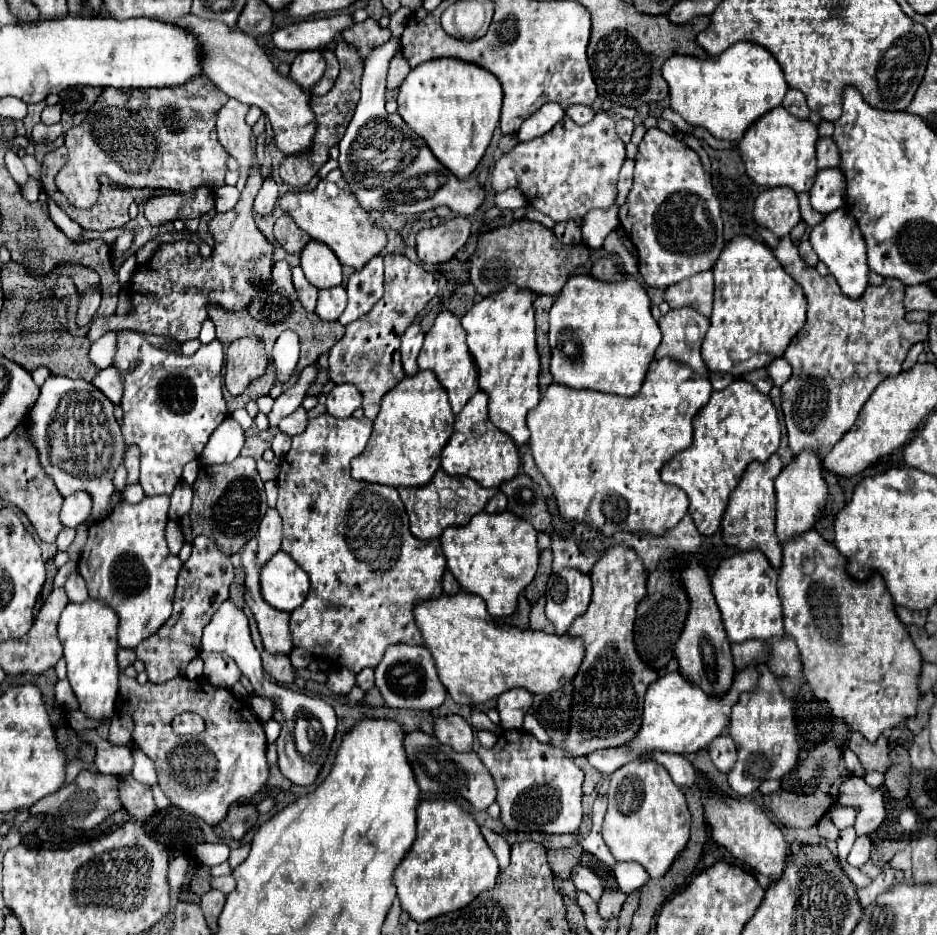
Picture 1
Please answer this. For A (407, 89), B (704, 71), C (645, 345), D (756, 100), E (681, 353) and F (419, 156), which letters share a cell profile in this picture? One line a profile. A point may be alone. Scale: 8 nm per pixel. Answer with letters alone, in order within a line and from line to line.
A
B D
C
E
F

